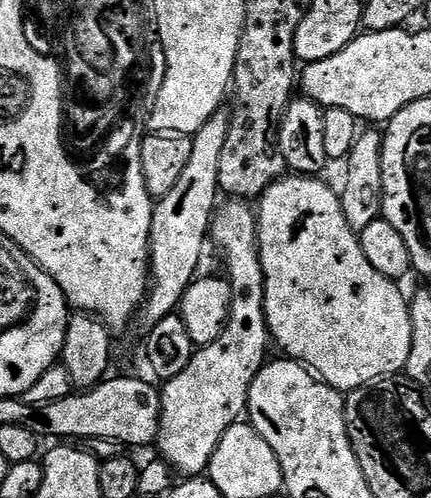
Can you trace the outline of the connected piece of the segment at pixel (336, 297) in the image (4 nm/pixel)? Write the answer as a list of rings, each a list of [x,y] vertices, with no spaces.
[[[284,175],[278,181],[272,183],[264,191],[262,197],[257,201],[257,224],[259,236],[257,244],[259,246],[259,262],[265,275],[265,311],[267,312],[267,327],[270,336],[284,349],[288,358],[294,359],[307,366],[312,373],[318,375],[328,385],[340,391],[350,391],[367,385],[370,381],[375,381],[379,377],[390,377],[399,375],[407,368],[409,351],[411,350],[411,311],[408,298],[403,298],[400,286],[396,282],[390,281],[381,271],[375,270],[369,259],[365,259],[365,251],[361,251],[359,234],[354,233],[349,227],[349,219],[345,219],[345,211],[339,202],[339,193],[331,190],[325,182],[319,181],[315,175]]]

